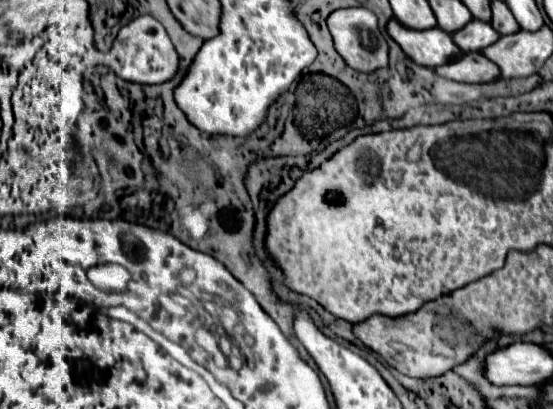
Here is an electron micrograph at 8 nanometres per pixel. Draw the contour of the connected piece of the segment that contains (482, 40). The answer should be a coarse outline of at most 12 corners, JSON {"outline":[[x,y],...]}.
{"outline":[[470,20],[452,38],[460,50],[480,52],[500,34],[488,22]]}

